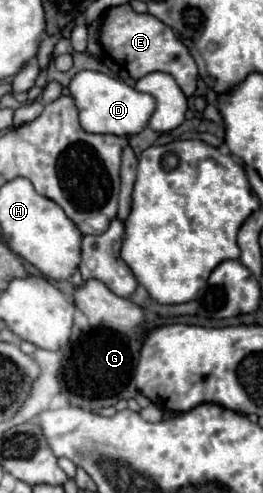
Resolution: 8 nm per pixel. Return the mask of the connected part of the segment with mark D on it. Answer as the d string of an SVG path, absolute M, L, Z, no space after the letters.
M80 71L68 85L70 95L80 111L80 123L90 133L110 133L110 135L138 135L150 121L154 113L154 97L136 91L120 79L114 79L100 71Z

